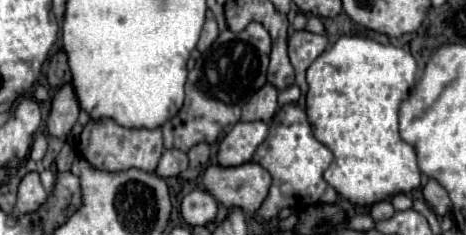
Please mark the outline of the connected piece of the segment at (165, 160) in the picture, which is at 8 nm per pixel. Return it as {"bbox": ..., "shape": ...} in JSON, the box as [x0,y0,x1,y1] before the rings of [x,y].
{"bbox":[157,149,189,177],"shape":[[[171,149],[171,151],[165,151],[159,165],[157,165],[157,175],[159,177],[175,177],[179,175],[181,171],[185,171],[189,167],[189,159],[183,151],[179,149]]]}

